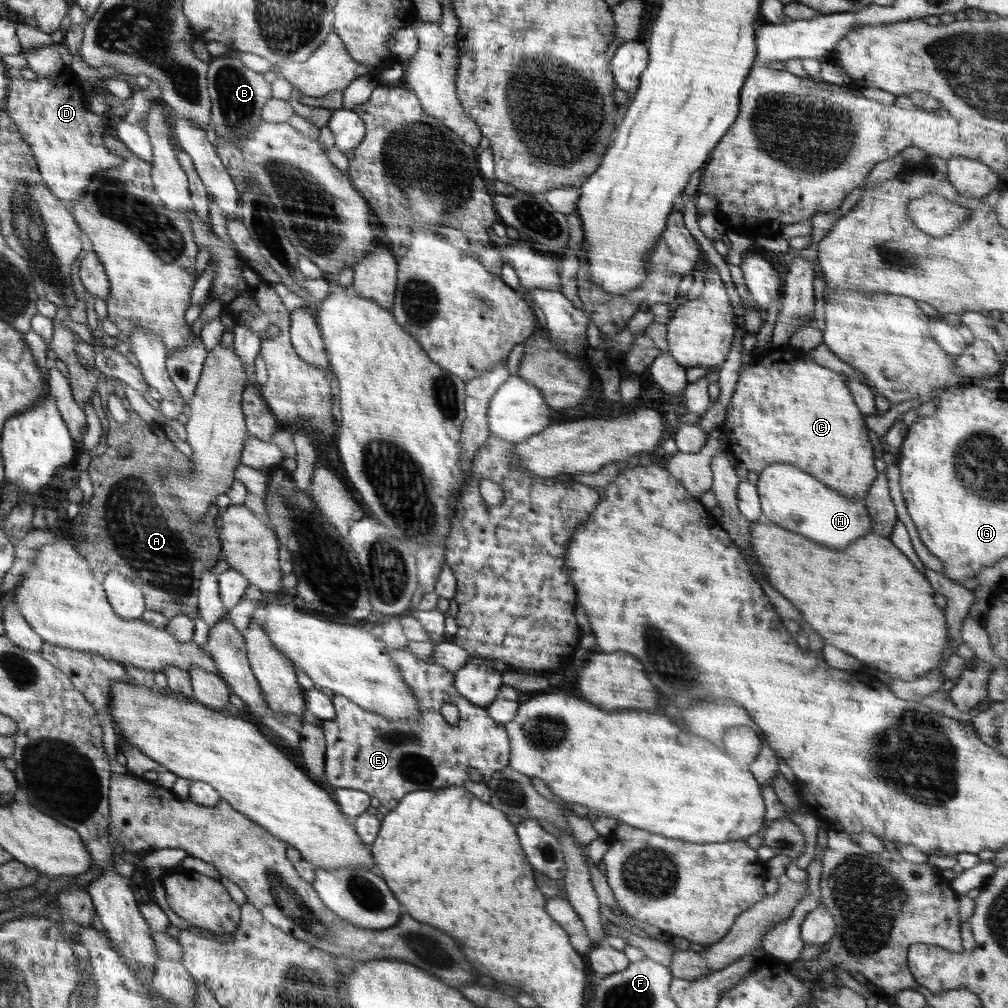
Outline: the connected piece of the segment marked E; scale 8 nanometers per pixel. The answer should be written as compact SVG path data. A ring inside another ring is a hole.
M390 649L390 659L398 667L402 680L414 693L420 711L420 720L414 720L410 724L407 719L387 720L374 711L366 710L355 702L348 700L340 694L332 697L335 708L335 717L330 721L322 721L322 728L325 737L325 774L323 782L330 782L331 790L354 789L368 793L373 799L378 798L382 806L388 810L394 810L400 798L415 790L438 790L451 786L461 786L480 798L482 802L490 800L489 782L494 773L509 766L510 741L508 733L504 729L504 723L498 723L490 718L486 707L476 706L466 700L455 689L454 673L446 668L417 658L410 650ZM444 704L454 704L459 710L459 722L448 724L441 714L440 708ZM470 768L476 768L482 774L482 780L472 781L468 775Z

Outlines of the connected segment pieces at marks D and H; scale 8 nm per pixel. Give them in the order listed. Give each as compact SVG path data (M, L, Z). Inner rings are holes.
M67 66L56 76L38 75L34 81L14 75L6 101L6 111L33 151L45 185L71 206L86 193L94 172L118 168L125 161L106 148L106 119L89 110L83 83L72 73Z
M793 464L768 465L758 474L756 486L764 520L798 532L824 546L844 548L870 532L871 516L864 499L849 498Z

